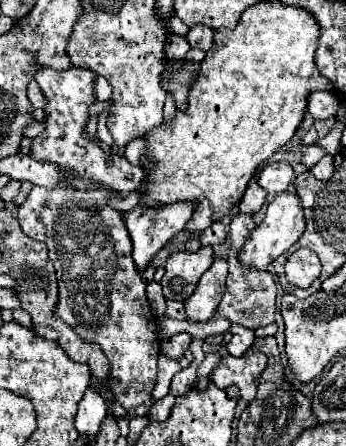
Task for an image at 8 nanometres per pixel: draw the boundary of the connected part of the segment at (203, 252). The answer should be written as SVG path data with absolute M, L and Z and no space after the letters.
M211 245L201 247L195 253L191 251L173 253L167 259L165 275L161 279L165 299L185 301L189 295L193 295L201 275L213 265L213 259L215 259L215 253Z

